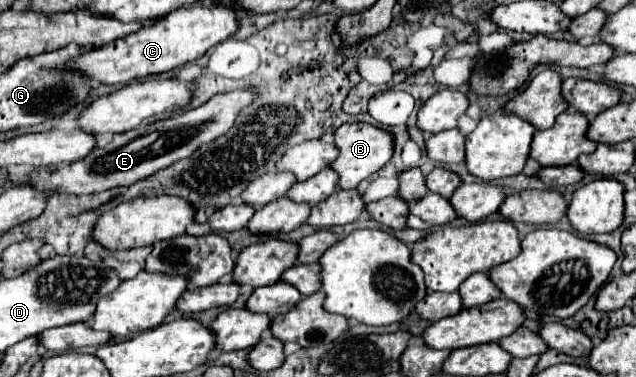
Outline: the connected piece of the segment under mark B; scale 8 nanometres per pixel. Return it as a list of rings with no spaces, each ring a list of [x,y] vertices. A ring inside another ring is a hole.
[[[365,122],[339,126],[335,130],[335,146],[339,150],[339,156],[329,164],[329,168],[337,172],[337,176],[339,176],[337,188],[341,188],[341,190],[357,188],[357,184],[361,180],[365,180],[367,176],[381,170],[393,156],[393,136],[389,132],[379,130]]]

